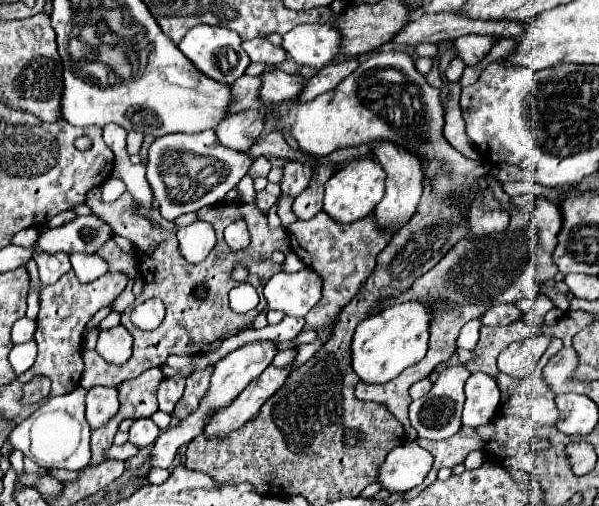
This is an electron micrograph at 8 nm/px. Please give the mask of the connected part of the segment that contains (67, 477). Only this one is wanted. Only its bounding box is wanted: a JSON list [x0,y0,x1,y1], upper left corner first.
[48,468,84,482]

